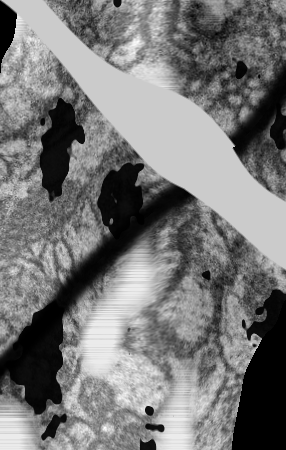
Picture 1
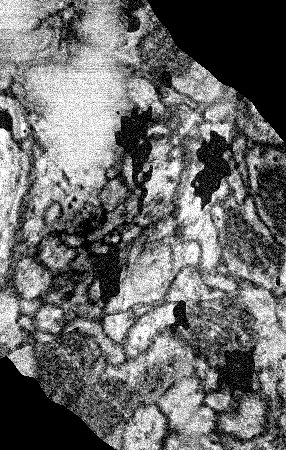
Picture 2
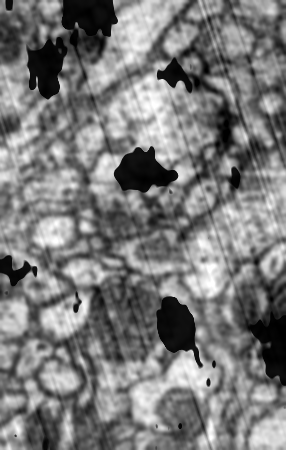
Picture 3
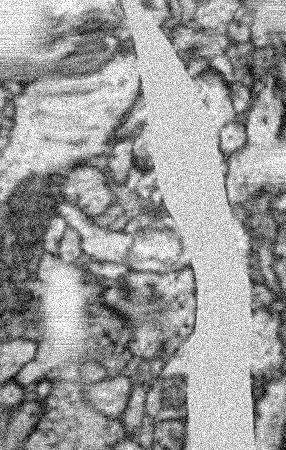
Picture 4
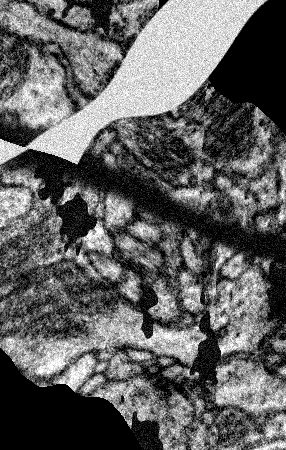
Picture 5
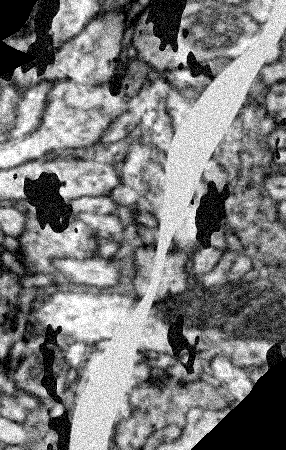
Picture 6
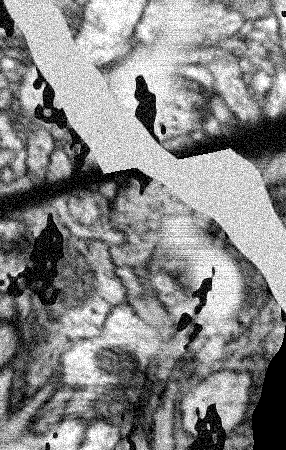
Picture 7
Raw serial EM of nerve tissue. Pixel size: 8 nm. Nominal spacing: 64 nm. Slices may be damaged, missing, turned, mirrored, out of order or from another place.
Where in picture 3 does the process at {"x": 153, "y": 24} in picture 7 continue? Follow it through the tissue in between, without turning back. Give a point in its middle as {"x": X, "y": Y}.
{"x": 180, "y": 38}

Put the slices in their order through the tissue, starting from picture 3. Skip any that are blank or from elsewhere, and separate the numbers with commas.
3, 7, 2, 5, 4, 6, 1

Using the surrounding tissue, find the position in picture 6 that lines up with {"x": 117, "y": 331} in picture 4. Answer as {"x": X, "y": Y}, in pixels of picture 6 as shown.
{"x": 233, "y": 139}

